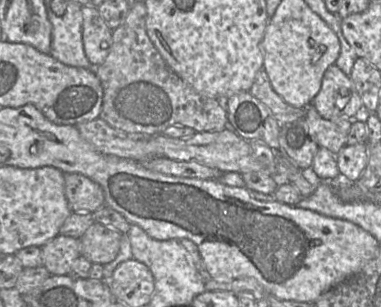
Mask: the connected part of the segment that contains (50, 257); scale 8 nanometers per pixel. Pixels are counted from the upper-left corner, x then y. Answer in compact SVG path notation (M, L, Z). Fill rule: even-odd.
M57 235L41 247L42 266L51 275L68 275L73 263L80 255L79 239Z

